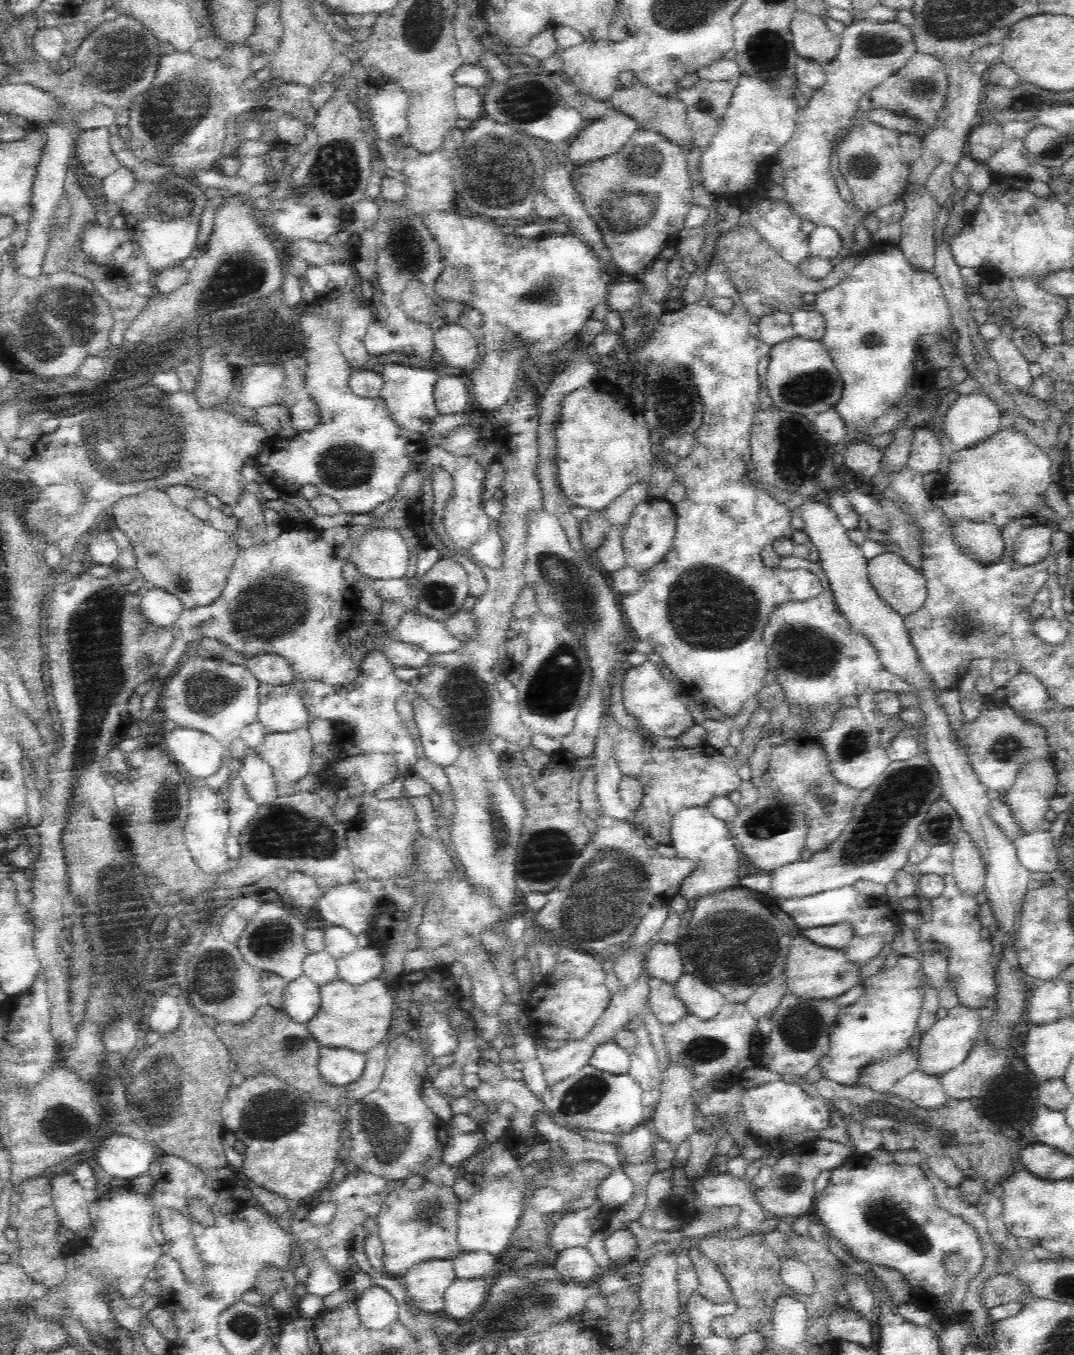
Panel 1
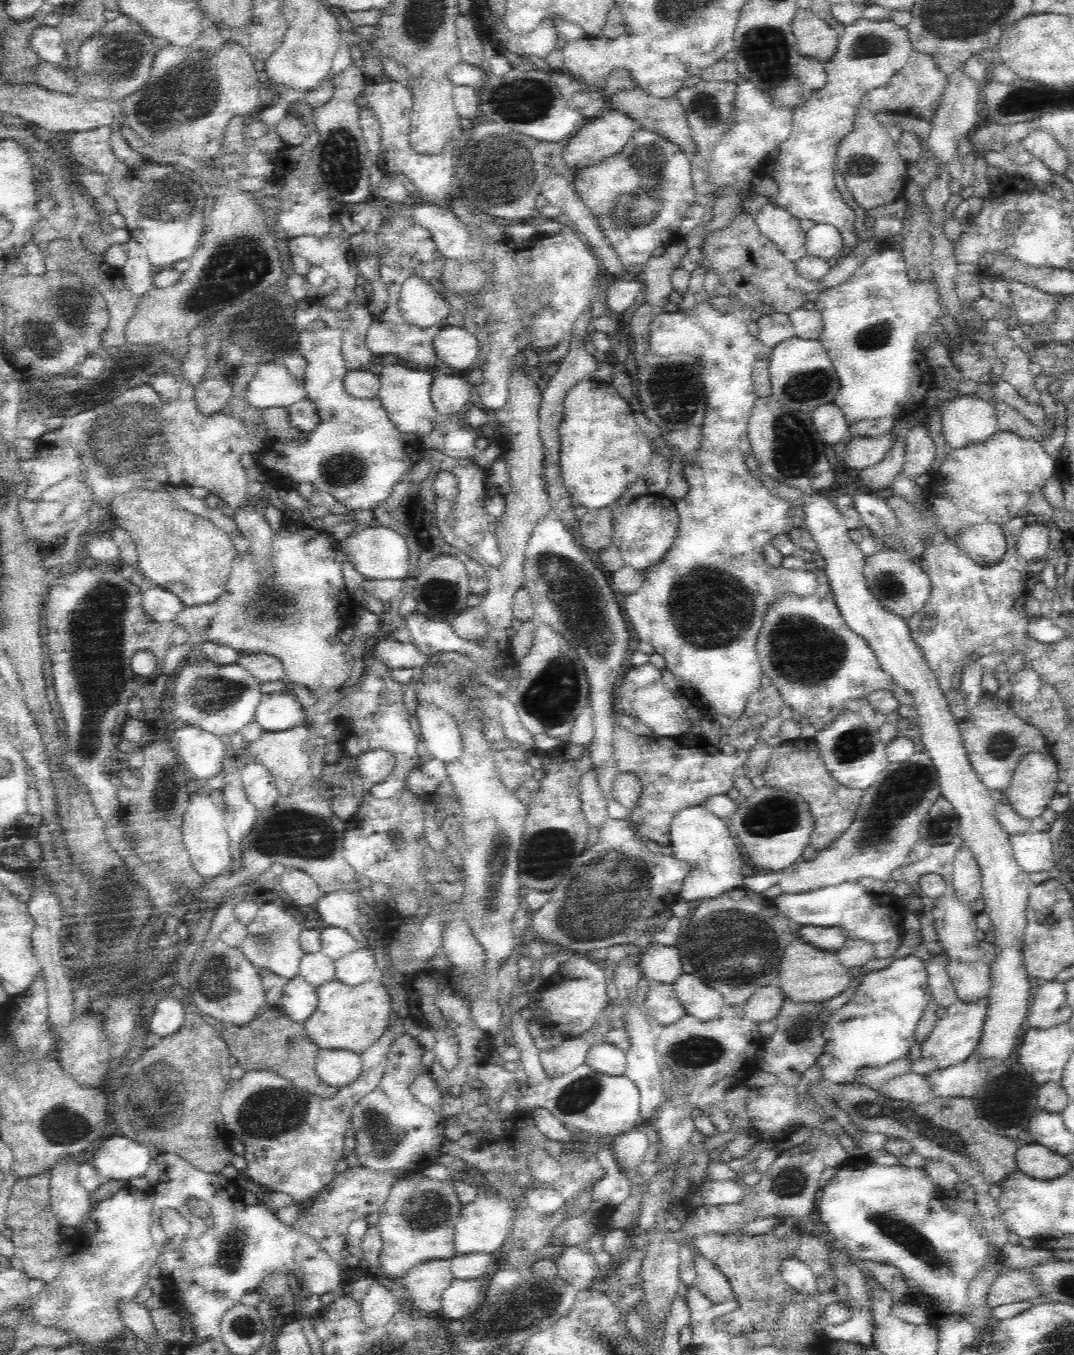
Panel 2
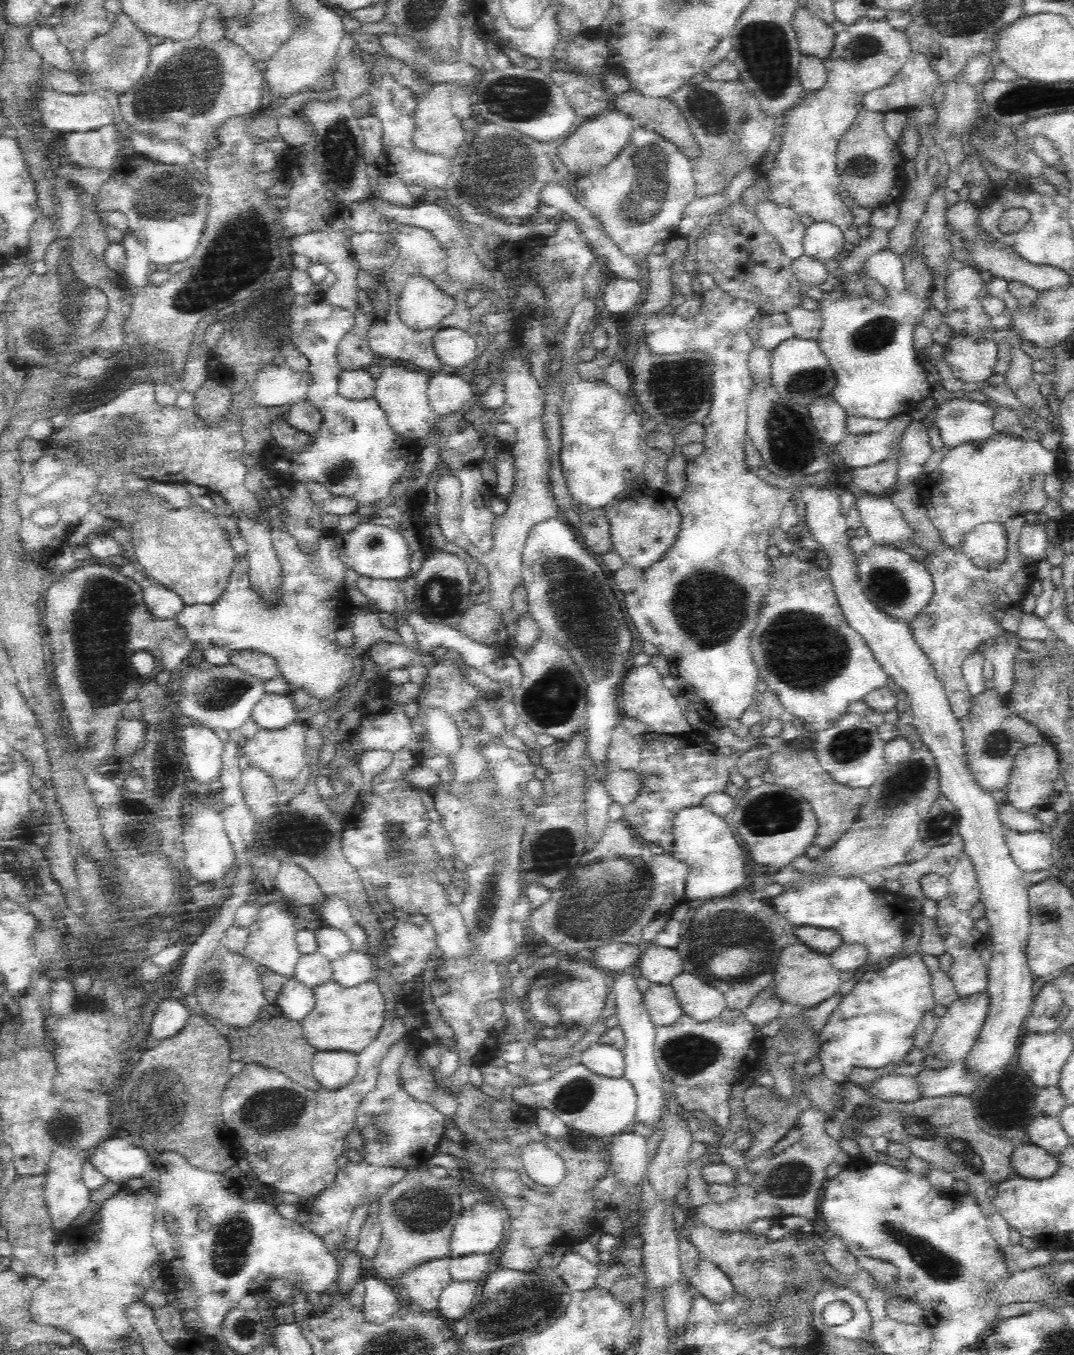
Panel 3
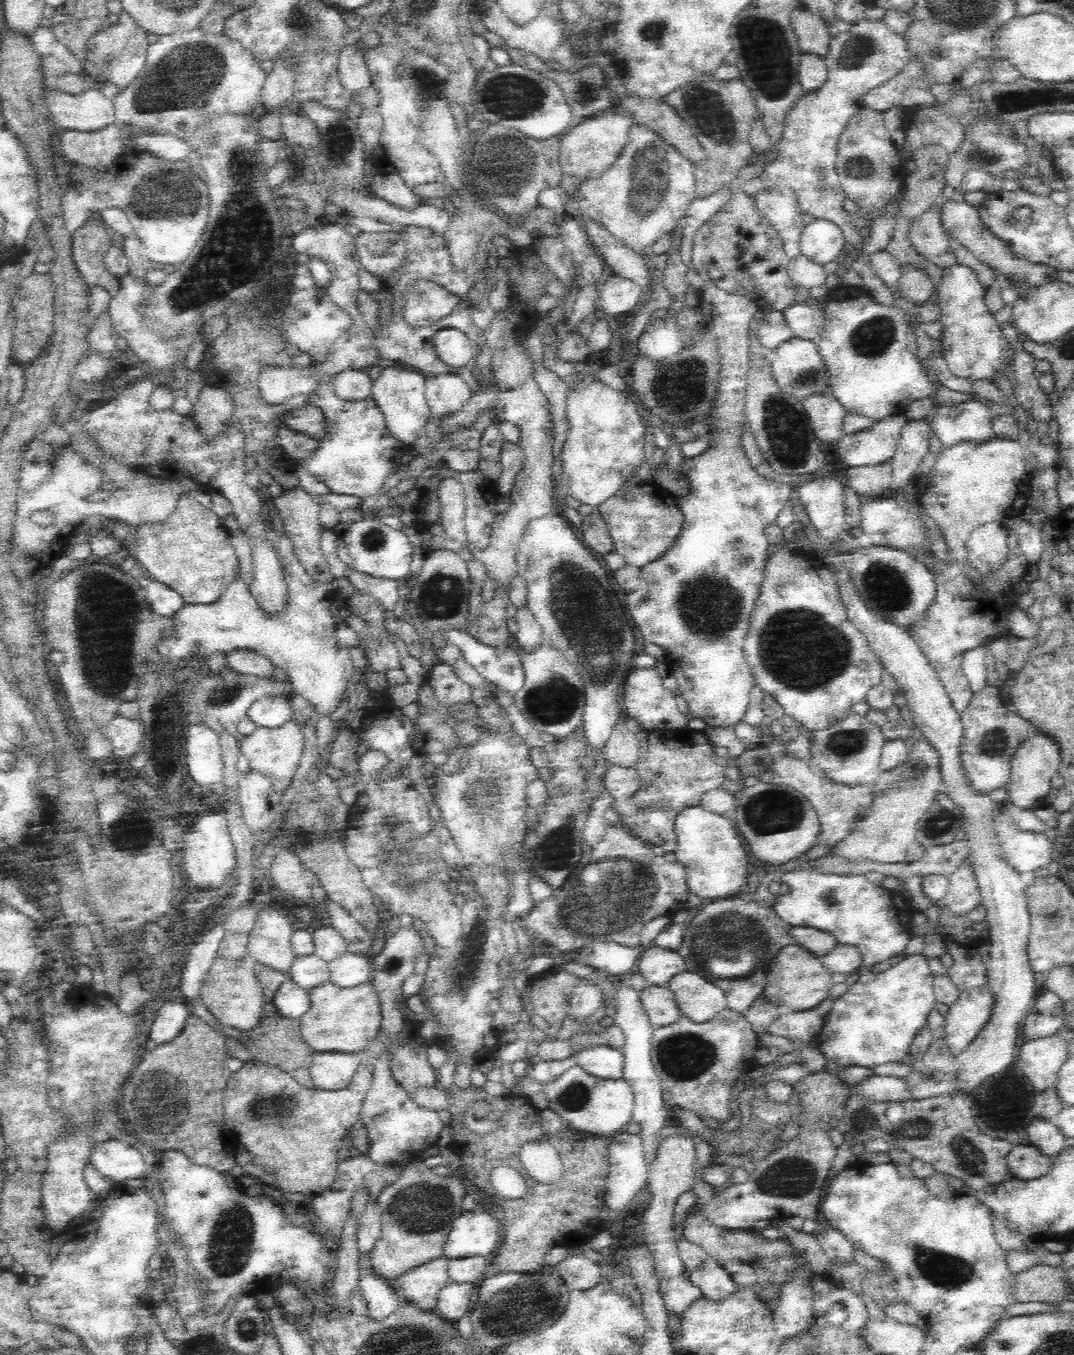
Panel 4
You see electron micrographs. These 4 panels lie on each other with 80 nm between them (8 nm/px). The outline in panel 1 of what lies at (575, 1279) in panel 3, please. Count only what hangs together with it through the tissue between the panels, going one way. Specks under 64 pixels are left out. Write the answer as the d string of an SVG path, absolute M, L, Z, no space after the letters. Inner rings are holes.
M576 1245L558 1253L556 1270L564 1281L572 1281L581 1286L588 1286L596 1280L599 1268L586 1246Z

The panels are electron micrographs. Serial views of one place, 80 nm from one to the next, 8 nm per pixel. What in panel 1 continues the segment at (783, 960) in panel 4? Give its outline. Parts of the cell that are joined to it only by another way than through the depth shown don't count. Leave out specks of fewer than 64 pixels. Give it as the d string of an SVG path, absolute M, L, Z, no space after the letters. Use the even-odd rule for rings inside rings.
M804 935L795 936L788 948L784 979L790 993L803 999L835 999L860 982L860 968L847 960L844 950L820 946Z

